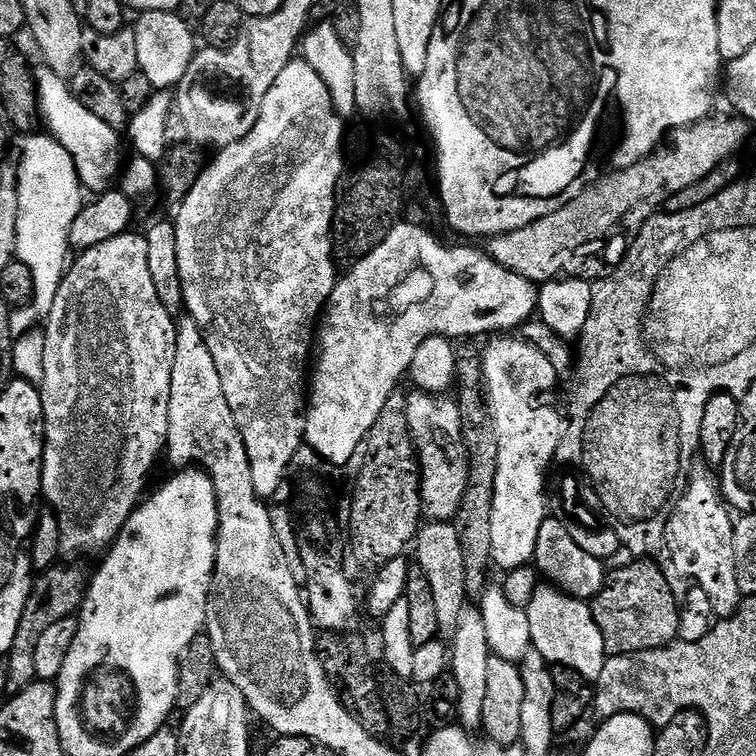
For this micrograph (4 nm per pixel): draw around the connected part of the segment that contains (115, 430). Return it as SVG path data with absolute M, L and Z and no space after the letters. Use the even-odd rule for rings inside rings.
M128 230L121 236L114 236L109 241L87 248L76 256L76 261L71 261L70 267L63 273L64 281L52 300L52 309L48 312L48 328L43 329L46 338L46 362L44 377L38 386L44 411L44 461L40 490L43 499L52 503L51 511L60 527L60 551L65 557L92 556L100 551L103 553L116 543L121 530L145 495L144 487L148 484L148 475L151 474L156 459L159 456L161 459L162 453L168 447L170 374L174 374L177 321L168 313L166 306L162 306L162 301L158 299L158 290L154 290L154 281L150 279L150 266L146 263L146 242L143 235L135 236L133 232Z

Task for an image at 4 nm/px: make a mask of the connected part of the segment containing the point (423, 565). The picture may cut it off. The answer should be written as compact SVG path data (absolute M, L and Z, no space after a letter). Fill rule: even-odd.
M428 522L416 533L414 552L415 563L426 574L430 590L434 593L434 603L438 613L438 626L441 633L451 634L458 630L458 618L469 603L466 590L466 562L462 558L462 545L458 543L458 530L452 522Z

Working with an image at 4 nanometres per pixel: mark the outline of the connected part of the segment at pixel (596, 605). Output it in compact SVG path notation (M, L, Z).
M636 558L625 566L607 573L604 588L596 599L591 601L590 607L594 614L594 622L598 622L598 630L602 630L604 650L608 656L629 656L635 652L645 652L655 648L667 648L679 634L679 614L681 605L678 596L672 593L672 584L664 577L662 569L652 558Z

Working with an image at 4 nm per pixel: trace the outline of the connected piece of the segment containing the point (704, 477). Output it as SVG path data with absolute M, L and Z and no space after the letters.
M698 460L692 464L688 476L687 488L682 496L676 501L668 524L663 532L665 555L669 556L673 570L688 582L695 582L695 585L710 596L714 610L720 618L731 618L740 611L742 593L738 586L736 572L736 554L733 550L733 536L736 533L735 521L730 516L731 511L725 504L719 489L719 475L715 469L709 467L704 461Z

